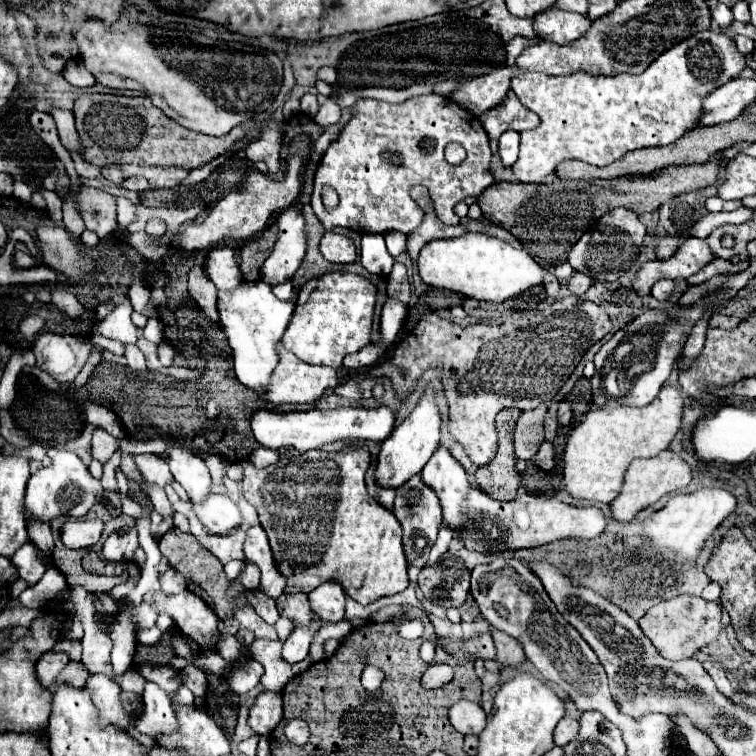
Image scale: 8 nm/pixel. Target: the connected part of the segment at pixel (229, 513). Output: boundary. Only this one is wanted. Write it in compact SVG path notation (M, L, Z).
M210 495L204 503L194 505L194 511L204 527L216 535L232 533L244 521L238 505L226 495Z

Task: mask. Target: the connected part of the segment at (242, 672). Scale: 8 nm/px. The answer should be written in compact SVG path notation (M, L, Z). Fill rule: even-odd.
M250 661L250 665L232 669L232 673L228 675L228 687L230 687L232 693L244 695L244 693L248 693L252 687L258 685L262 673L264 673L264 667L262 667L258 661Z

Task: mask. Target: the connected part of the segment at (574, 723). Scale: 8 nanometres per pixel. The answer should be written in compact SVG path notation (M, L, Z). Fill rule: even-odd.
M566 715L566 717L556 725L556 731L554 731L554 743L556 743L556 745L566 745L570 739L574 739L574 737L578 735L578 729L580 729L578 719Z

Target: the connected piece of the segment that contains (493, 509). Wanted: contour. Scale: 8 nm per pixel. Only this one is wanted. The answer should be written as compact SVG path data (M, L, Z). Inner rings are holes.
M438 447L434 451L430 461L422 469L422 479L438 493L444 523L454 529L454 535L460 537L468 549L480 553L538 547L564 537L592 539L598 537L608 525L604 513L598 507L568 505L558 501L554 495L522 493L514 501L492 501L490 495L470 485L464 465L454 459L454 455L446 447Z

